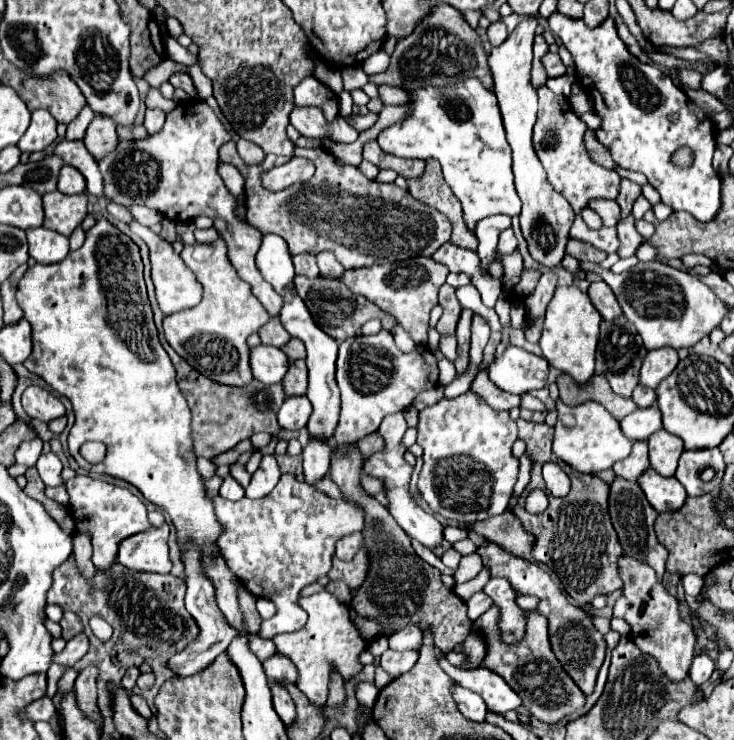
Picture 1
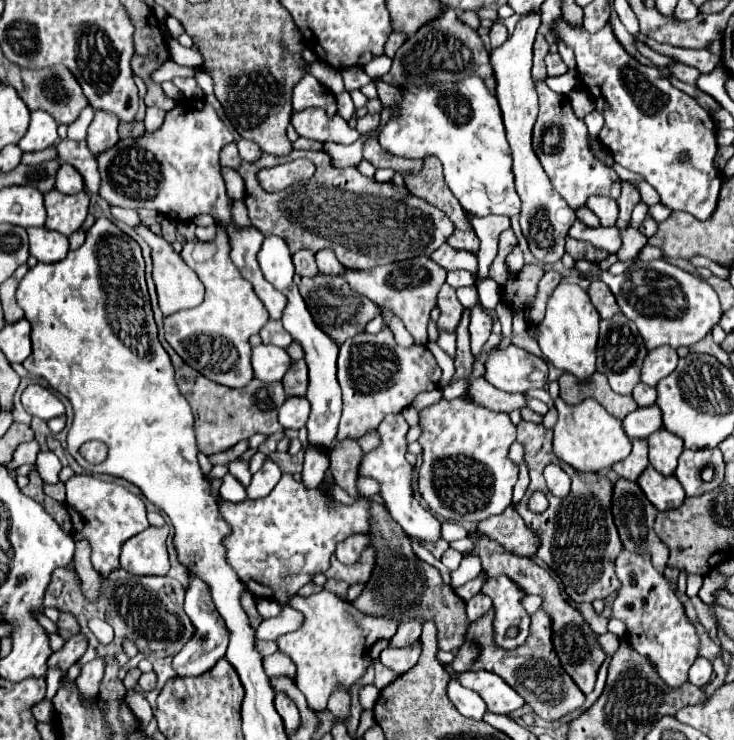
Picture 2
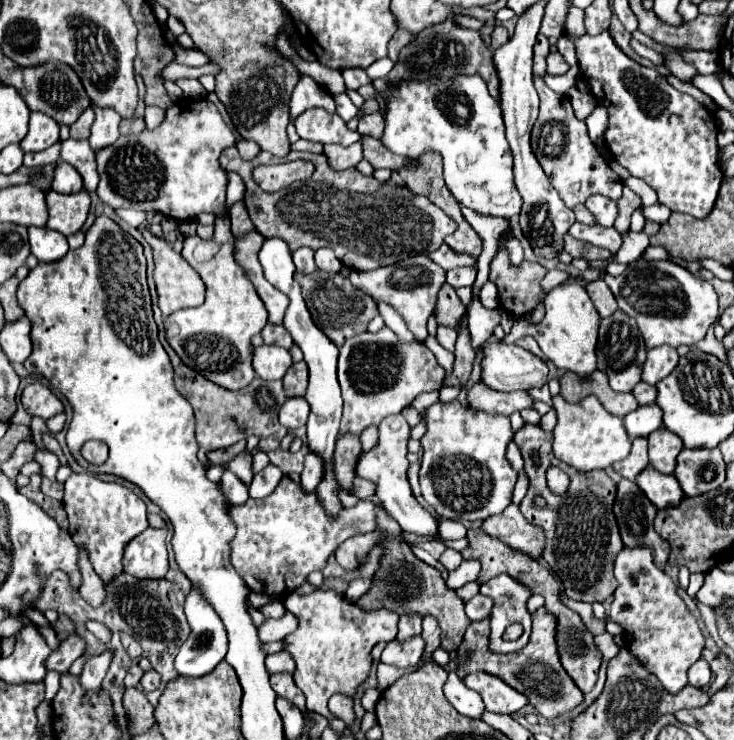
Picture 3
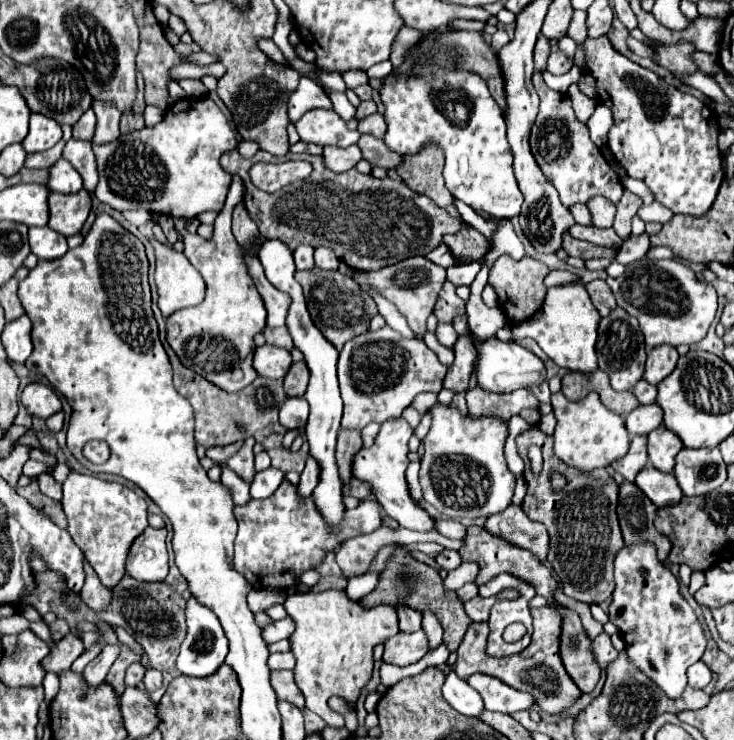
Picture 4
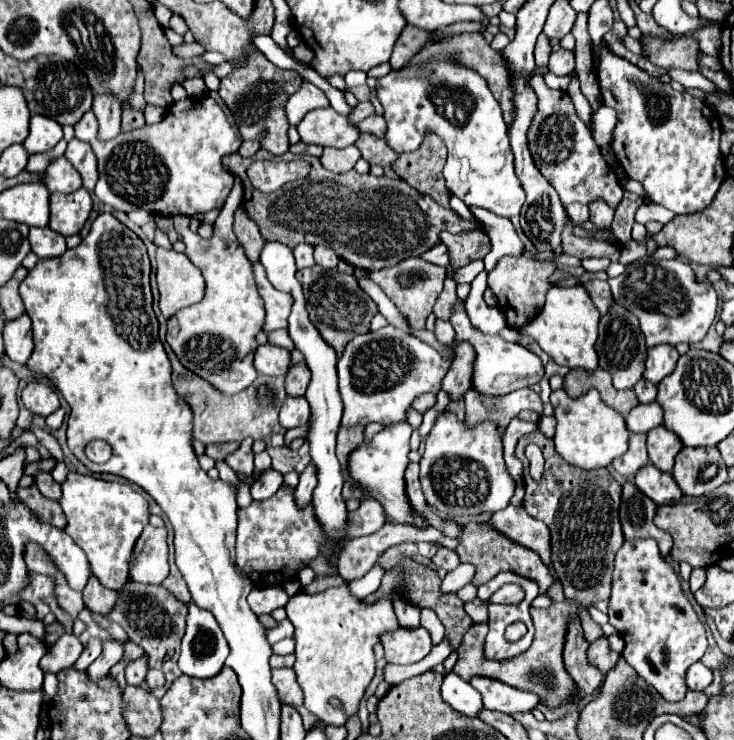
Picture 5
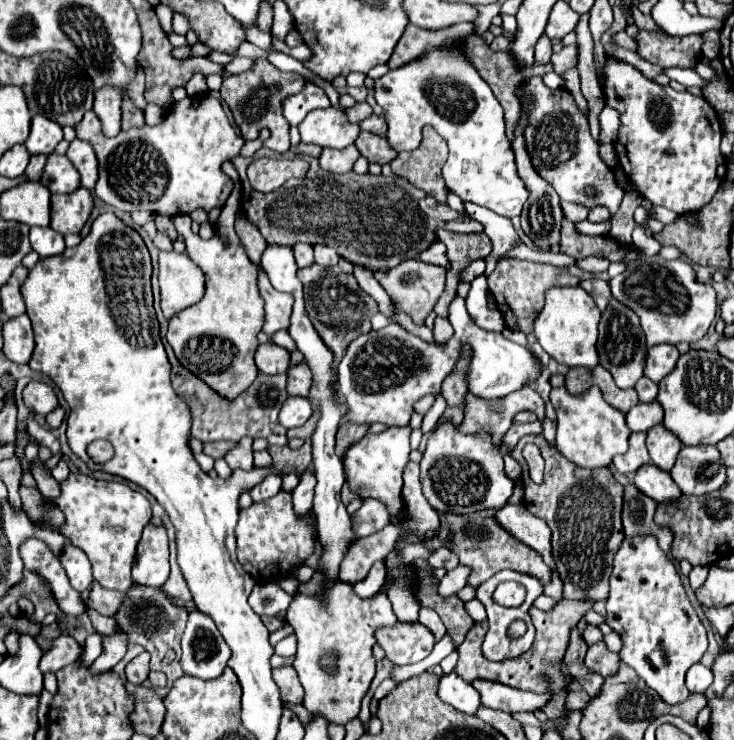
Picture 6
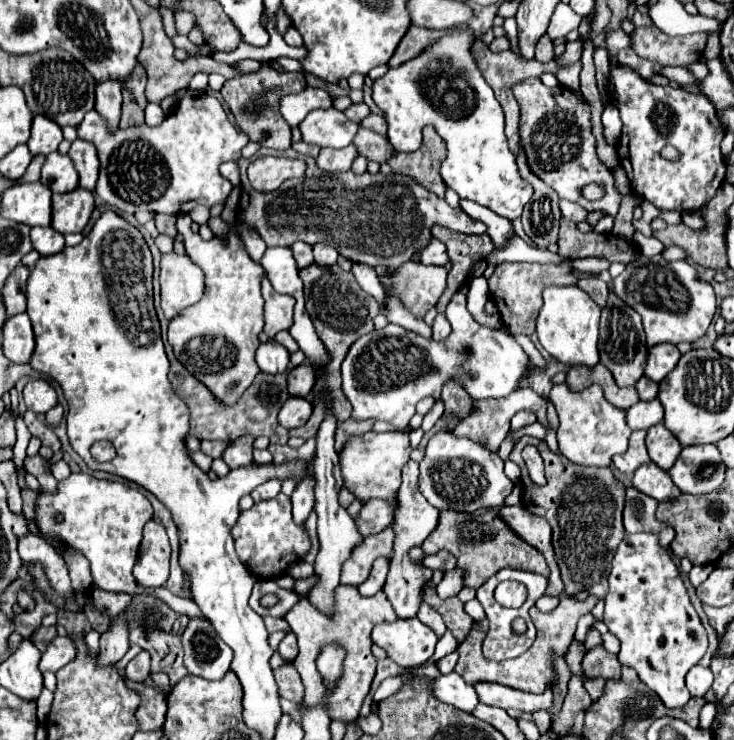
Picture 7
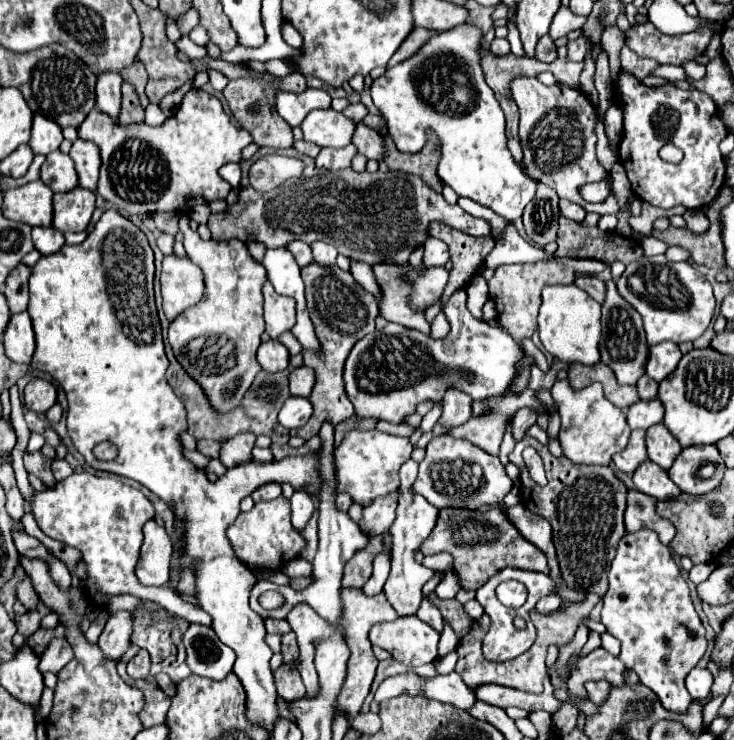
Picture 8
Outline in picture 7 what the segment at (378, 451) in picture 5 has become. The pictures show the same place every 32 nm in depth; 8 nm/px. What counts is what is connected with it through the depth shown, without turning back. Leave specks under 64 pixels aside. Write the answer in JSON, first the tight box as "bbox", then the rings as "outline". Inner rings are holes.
{"bbox":[338,432,412,502],"outline":[[[366,432],[364,436],[350,436],[338,452],[342,488],[348,488],[360,502],[368,502],[372,498],[396,498],[402,482],[400,470],[408,462],[410,452],[412,448],[406,432]]]}

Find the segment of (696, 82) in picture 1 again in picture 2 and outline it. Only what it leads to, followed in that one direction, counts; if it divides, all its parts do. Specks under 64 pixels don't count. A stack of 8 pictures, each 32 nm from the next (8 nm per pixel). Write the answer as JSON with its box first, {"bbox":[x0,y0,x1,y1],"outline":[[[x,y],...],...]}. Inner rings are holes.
{"bbox":[670,60,700,84],"outline":[[[674,60],[670,66],[670,72],[678,78],[678,80],[682,80],[682,82],[688,82],[688,84],[696,84],[696,78],[700,76],[700,72],[696,70],[696,68],[692,68],[692,66],[686,66],[686,64],[682,64],[682,62],[678,62],[678,60]]]}

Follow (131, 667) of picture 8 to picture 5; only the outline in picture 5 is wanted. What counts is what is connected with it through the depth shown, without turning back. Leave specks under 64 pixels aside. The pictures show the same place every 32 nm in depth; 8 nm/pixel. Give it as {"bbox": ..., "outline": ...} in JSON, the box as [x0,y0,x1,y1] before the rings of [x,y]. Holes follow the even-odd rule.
{"bbox":[126,654,148,686],"outline":[[[142,654],[138,660],[132,660],[126,666],[126,682],[140,686],[146,678],[146,672],[148,672],[148,658],[146,658],[146,654]]]}

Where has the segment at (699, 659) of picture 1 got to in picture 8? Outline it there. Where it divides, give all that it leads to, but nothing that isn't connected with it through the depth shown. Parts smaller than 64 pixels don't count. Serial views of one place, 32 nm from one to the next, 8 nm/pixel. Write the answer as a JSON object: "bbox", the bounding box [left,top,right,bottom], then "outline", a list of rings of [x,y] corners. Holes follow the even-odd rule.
{"bbox":[686,668,712,700],"outline":[[[692,668],[690,674],[686,676],[686,690],[694,700],[704,700],[710,694],[712,686],[712,674],[706,668]]]}

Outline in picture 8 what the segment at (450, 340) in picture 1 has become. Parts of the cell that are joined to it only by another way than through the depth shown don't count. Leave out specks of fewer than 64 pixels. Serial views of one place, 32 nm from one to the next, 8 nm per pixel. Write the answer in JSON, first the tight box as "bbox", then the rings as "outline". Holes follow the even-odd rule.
{"bbox":[430,312,450,338],"outline":[[[440,312],[440,314],[432,320],[432,332],[430,332],[430,336],[432,336],[432,338],[444,338],[444,336],[448,334],[448,330],[450,330],[448,320],[446,320],[444,312]]]}

